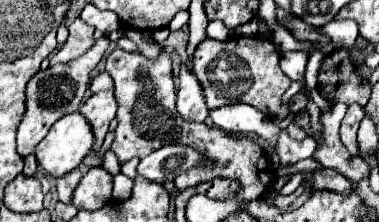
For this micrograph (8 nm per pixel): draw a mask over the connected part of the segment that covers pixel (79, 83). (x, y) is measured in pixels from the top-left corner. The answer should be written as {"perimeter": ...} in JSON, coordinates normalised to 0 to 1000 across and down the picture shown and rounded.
{"perimeter":[[[272,153],[256,180],[256,198],[230,243],[219,243],[208,270],[193,270],[182,288],[129,297],[124,315],[108,315],[103,333],[92,333],[82,351],[82,369],[71,378],[71,495],[66,495],[66,523],[45,586],[45,685],[61,712],[87,694],[92,658],[124,613],[124,595],[145,541],[166,532],[172,514],[198,505],[214,477],[219,423],[235,387],[235,324],[261,288],[261,270],[282,234],[282,216],[288,216],[288,162]]]}

